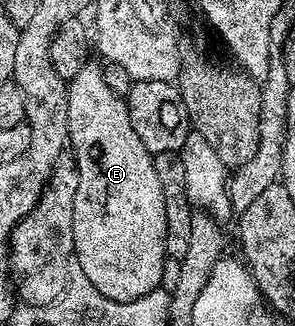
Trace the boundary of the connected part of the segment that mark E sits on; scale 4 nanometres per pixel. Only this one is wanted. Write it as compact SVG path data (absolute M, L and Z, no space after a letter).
M96 63L85 65L83 71L79 71L79 75L75 75L75 79L68 82L68 87L69 107L67 123L69 124L71 157L72 160L76 161L77 170L79 171L79 187L75 191L75 219L73 220L73 251L75 254L75 265L80 273L87 275L87 279L91 279L91 283L95 283L97 290L103 295L107 295L107 299L115 299L116 301L134 301L143 295L147 295L151 291L162 288L164 281L161 280L165 277L165 264L167 264L165 255L167 215L165 214L165 208L163 207L163 187L159 183L159 175L155 175L153 154L147 151L147 147L143 147L139 135L135 135L135 127L131 127L129 102L126 98L119 96L115 91L111 91L111 87L107 87L107 79L105 78L100 64L98 66Z

